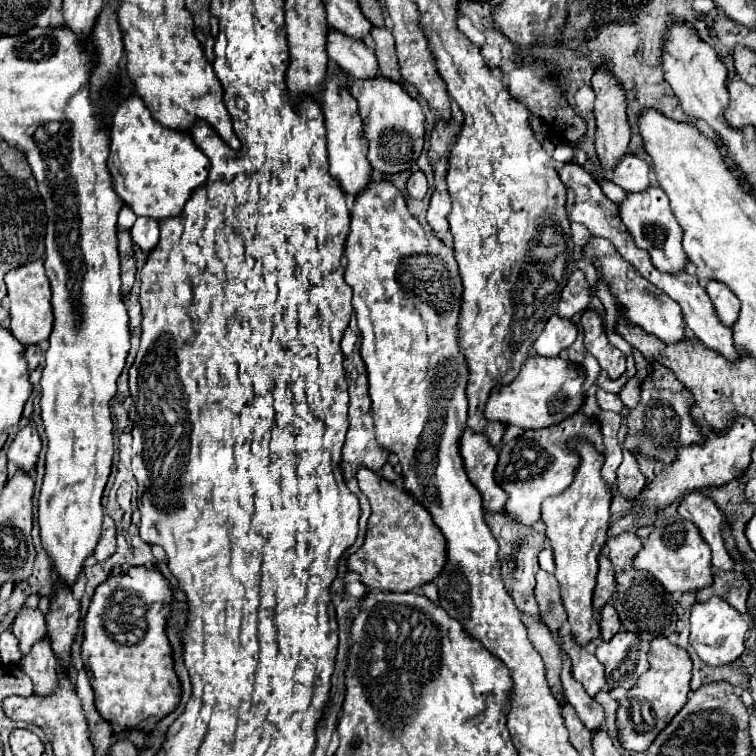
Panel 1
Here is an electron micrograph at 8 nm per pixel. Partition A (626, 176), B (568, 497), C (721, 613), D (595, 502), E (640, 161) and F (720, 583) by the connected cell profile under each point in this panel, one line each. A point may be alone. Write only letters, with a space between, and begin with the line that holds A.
A E
B D
C
F

